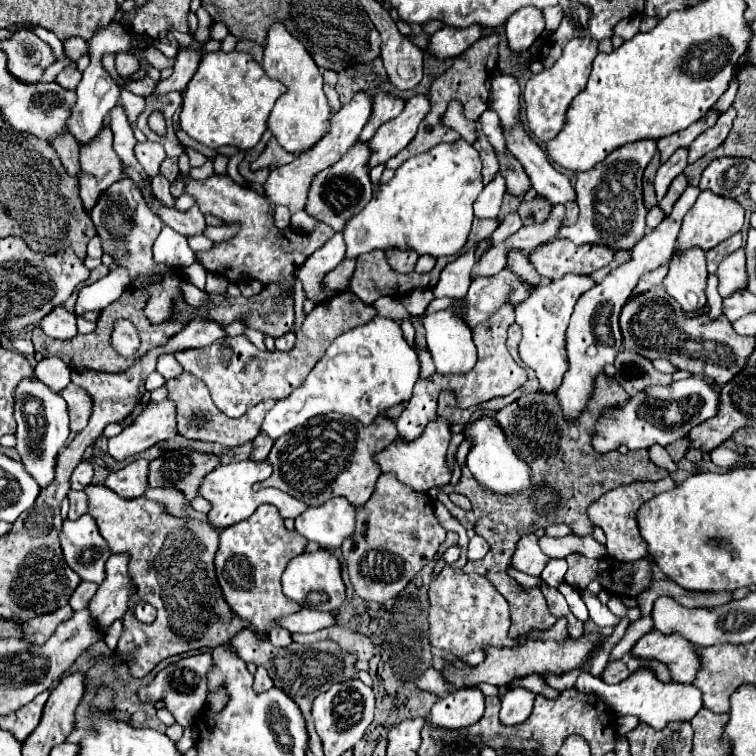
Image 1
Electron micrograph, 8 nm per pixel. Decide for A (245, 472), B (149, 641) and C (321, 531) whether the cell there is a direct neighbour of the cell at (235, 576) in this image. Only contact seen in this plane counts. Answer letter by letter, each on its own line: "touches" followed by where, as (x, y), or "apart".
A: touches (254, 511)
B: touches (221, 588)
C: touches (301, 534)

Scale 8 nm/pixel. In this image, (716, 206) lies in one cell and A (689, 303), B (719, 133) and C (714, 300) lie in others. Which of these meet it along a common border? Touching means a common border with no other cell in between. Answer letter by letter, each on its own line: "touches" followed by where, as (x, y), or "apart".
A: touches (691, 248)
B: apart
C: apart

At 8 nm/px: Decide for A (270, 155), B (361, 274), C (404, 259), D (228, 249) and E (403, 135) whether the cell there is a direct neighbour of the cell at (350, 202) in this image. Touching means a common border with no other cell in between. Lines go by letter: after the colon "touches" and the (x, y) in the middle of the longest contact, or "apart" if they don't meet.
A: apart
B: apart
C: apart
D: touches (328, 226)
E: touches (368, 156)

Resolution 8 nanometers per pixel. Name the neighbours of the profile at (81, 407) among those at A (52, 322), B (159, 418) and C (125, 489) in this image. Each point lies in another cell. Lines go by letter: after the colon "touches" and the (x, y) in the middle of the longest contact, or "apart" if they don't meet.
A: apart
B: apart
C: apart

